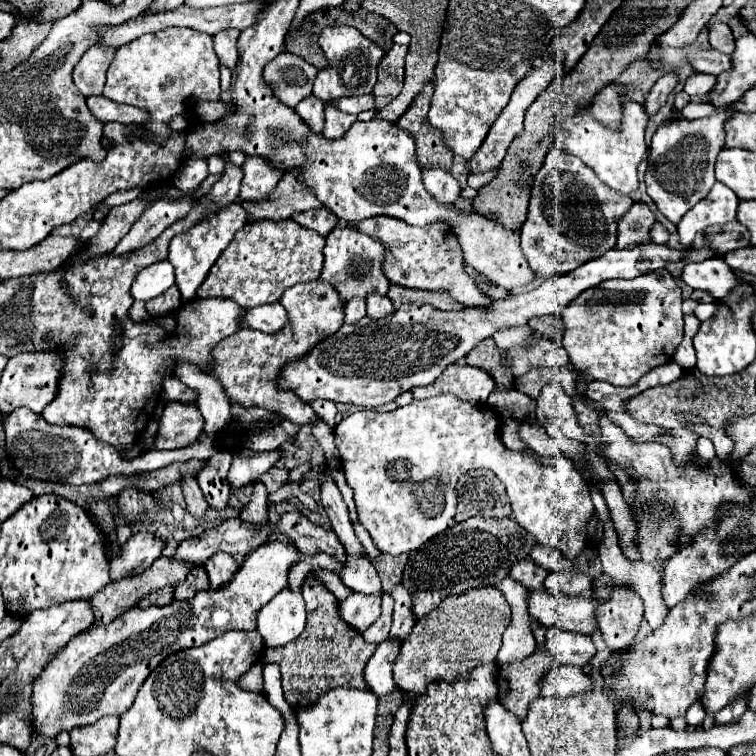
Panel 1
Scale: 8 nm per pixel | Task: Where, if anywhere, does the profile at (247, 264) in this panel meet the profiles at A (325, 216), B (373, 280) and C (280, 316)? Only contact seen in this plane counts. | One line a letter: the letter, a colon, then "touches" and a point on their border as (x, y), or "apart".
A: touches (307, 228)
B: touches (324, 256)
C: touches (262, 305)

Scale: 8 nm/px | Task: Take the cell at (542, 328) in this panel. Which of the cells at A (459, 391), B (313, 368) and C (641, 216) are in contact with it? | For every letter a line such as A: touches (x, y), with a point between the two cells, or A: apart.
A: apart
B: touches (541, 315)
C: apart

